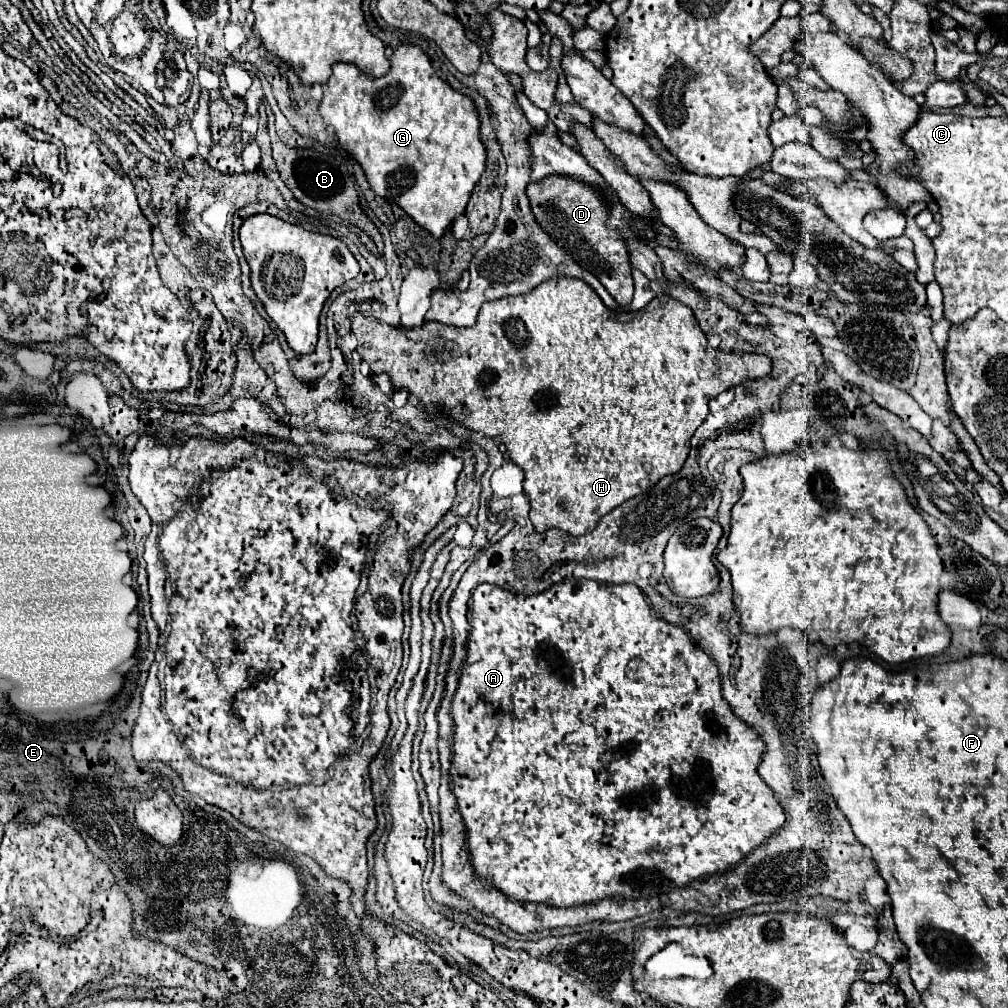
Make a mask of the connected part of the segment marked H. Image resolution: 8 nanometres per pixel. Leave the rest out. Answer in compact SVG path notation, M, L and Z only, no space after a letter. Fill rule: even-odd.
M550 278L530 294L518 294L518 296L500 298L494 302L484 302L482 310L478 312L476 324L470 328L454 328L440 322L426 322L422 326L406 330L400 326L394 328L376 318L364 316L362 312L356 312L352 316L352 332L358 338L356 350L360 352L362 360L370 364L370 370L374 374L386 372L392 378L394 390L408 388L412 396L416 396L424 406L428 406L430 416L438 412L438 404L440 404L452 418L462 422L466 428L474 432L482 432L490 438L500 434L510 460L514 460L524 470L524 492L532 504L530 522L534 524L536 532L544 532L548 528L560 528L572 536L582 536L592 532L598 520L604 514L608 514L612 508L620 506L632 496L642 494L644 490L650 490L663 477L679 472L690 452L692 434L708 416L708 400L716 398L720 392L734 388L750 378L766 376L772 368L770 366L772 360L764 354L722 352L720 348L710 348L704 332L700 330L692 314L692 308L678 300L672 300L672 296L668 294L662 294L650 300L638 312L614 312L600 300L600 296L590 286L586 286L586 282L576 278Z

